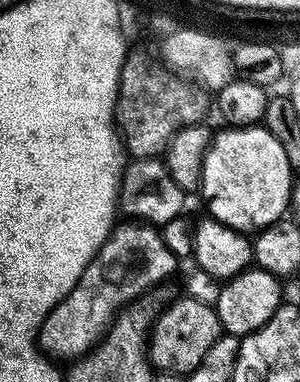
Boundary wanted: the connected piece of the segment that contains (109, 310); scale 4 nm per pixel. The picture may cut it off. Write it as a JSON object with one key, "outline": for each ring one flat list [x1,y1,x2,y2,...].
{"outline":[[123,222,115,226,99,253,89,262,88,268,81,274,81,278,73,286,72,292,61,301,51,313,43,320,39,328,39,339,37,341,40,349,48,357,59,360,78,361,86,357,88,353,99,347,101,341,111,330,117,317,128,306,134,305,138,296,143,296,154,284,167,280,175,272,177,261,169,246,165,246,163,233,158,227,142,222]]}

